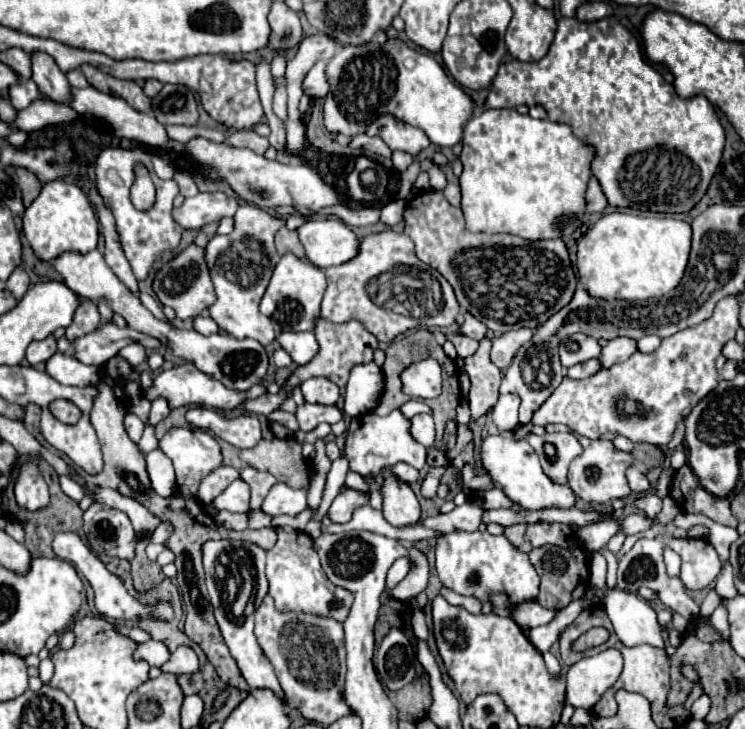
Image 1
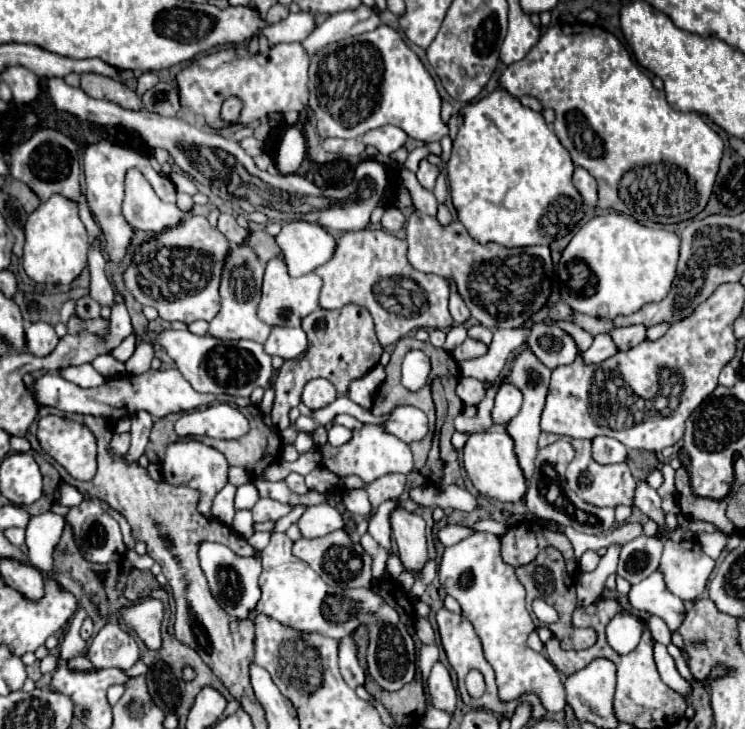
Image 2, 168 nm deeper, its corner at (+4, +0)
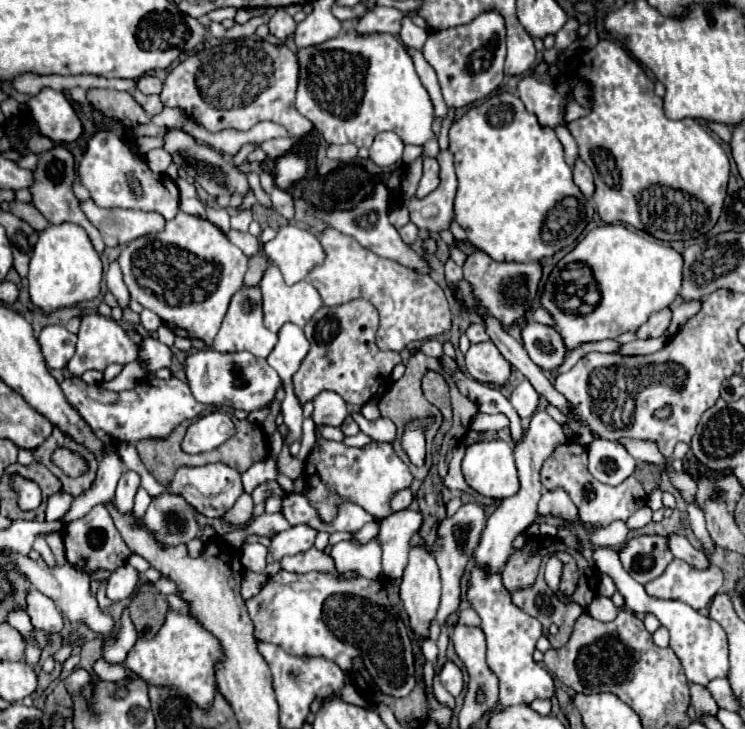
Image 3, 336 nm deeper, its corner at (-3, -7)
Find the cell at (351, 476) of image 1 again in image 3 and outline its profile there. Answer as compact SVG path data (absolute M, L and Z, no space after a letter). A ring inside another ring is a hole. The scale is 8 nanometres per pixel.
M372 520L372 522L368 522L360 532L356 532L354 536L356 536L360 542L368 542L368 540L372 540L376 534L378 534L378 526L376 526L376 522Z

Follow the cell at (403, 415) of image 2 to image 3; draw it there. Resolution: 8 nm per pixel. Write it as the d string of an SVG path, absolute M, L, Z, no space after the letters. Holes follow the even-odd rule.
M356 414L356 422L360 430L370 436L374 442L394 442L396 440L396 424L390 418L378 418L368 422L362 414Z

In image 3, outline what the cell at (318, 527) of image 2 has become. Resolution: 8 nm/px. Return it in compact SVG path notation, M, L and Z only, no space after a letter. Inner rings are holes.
M296 524L290 530L284 530L272 538L270 550L274 560L282 560L284 556L294 556L298 552L306 552L314 546L318 530L308 524Z

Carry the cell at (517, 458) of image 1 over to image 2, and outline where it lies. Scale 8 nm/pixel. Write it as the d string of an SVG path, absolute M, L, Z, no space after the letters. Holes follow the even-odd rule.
M487 431L487 433L475 433L469 435L465 447L463 447L463 465L471 479L471 483L479 489L481 495L493 497L501 503L517 503L525 497L527 481L523 477L523 471L517 463L515 451L513 451L513 439L503 431Z

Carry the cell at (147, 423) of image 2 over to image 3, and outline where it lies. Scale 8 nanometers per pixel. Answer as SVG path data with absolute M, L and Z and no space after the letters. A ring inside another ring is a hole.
M126 470L118 482L118 488L116 488L116 496L114 496L114 502L118 506L120 512L130 512L132 510L132 504L134 504L134 494L140 486L140 474L134 472L134 470Z

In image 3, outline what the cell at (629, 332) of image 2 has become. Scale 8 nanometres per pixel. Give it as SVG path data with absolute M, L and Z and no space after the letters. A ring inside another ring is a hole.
M664 308L664 310L652 314L652 316L648 318L648 322L638 328L636 338L646 340L646 338L658 338L658 336L662 336L662 334L666 332L668 324L670 324L670 314L672 314L670 308Z

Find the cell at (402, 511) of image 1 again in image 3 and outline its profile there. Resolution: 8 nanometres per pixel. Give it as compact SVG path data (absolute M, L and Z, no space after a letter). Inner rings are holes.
M416 544L410 550L410 560L404 570L402 584L400 584L400 598L410 616L410 626L416 632L416 636L418 638L428 636L430 620L436 616L436 610L440 604L440 572L438 572L438 564L436 564L432 552L424 544Z

